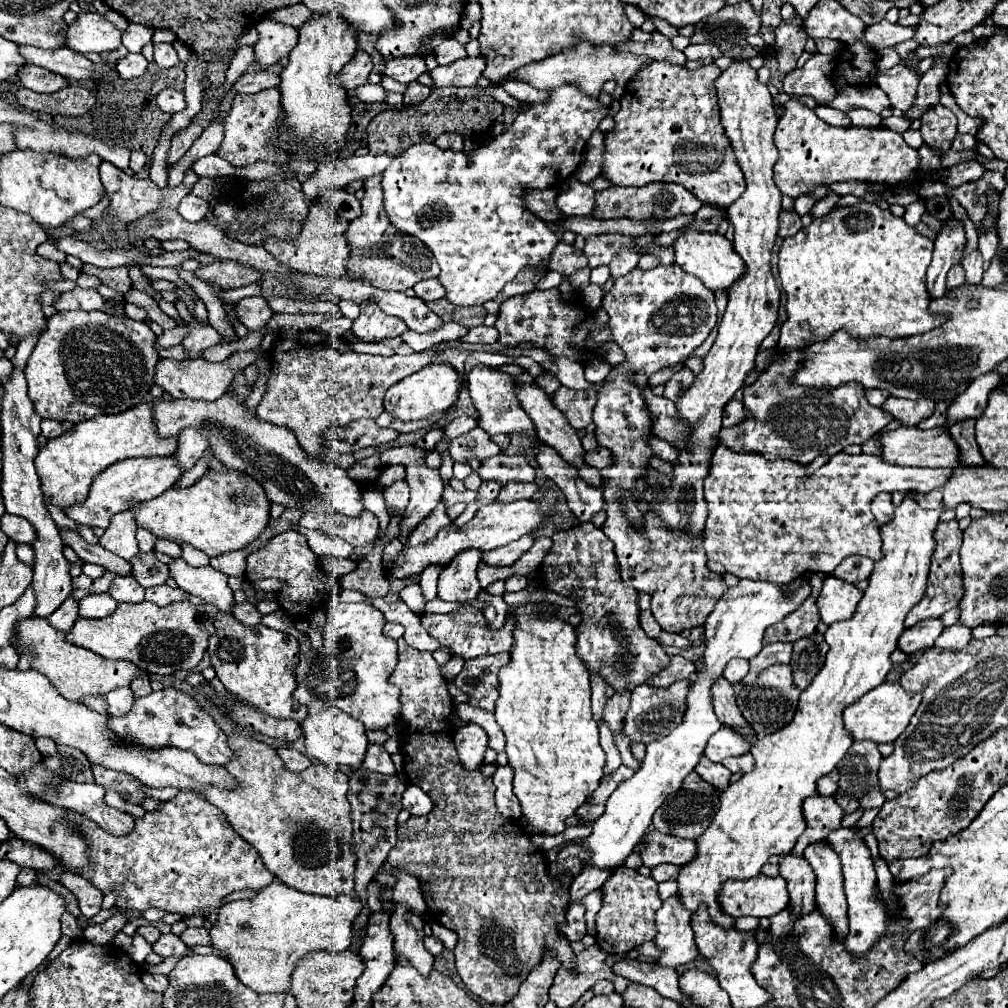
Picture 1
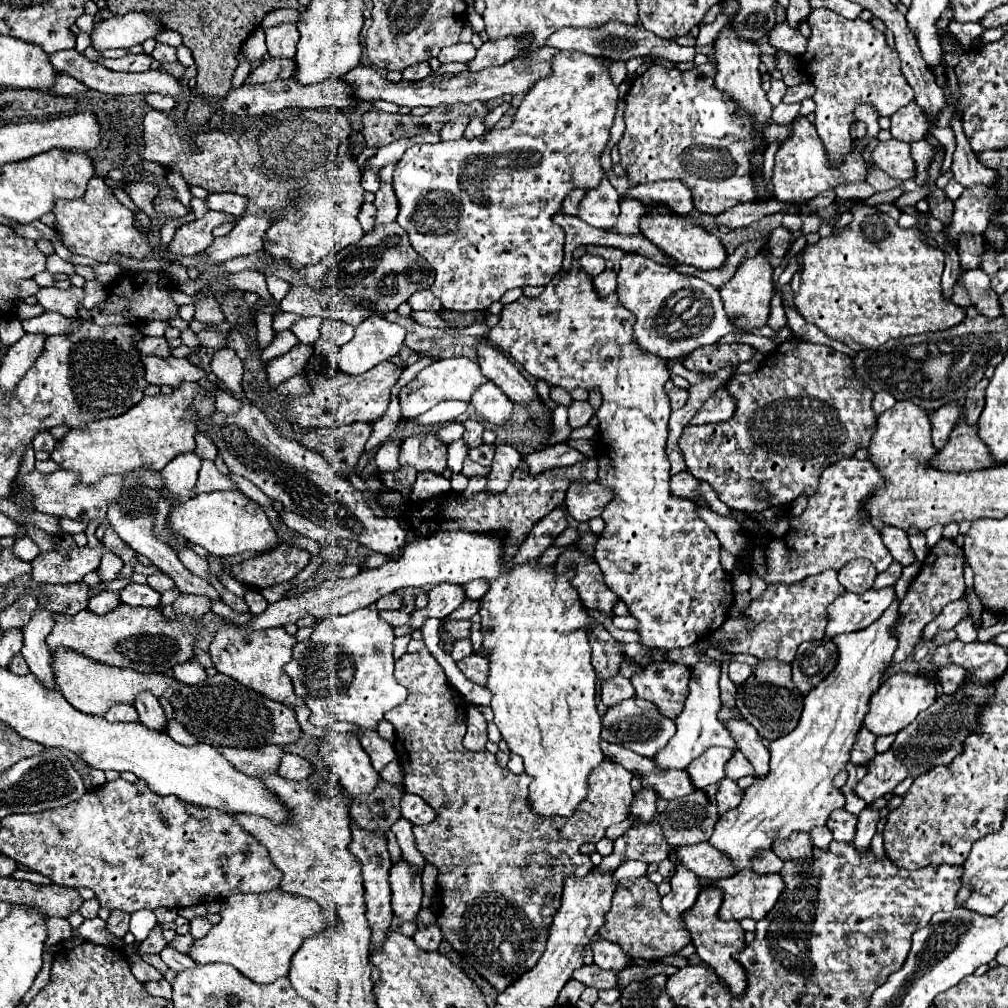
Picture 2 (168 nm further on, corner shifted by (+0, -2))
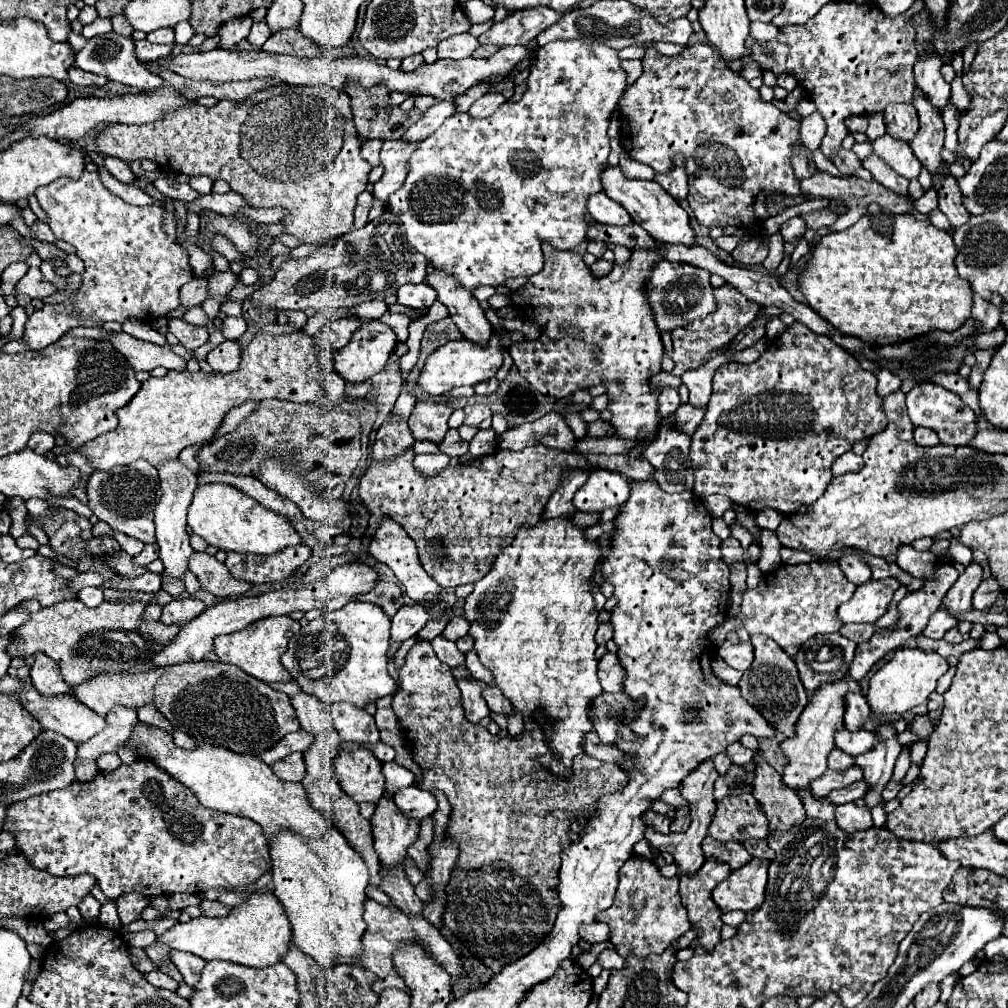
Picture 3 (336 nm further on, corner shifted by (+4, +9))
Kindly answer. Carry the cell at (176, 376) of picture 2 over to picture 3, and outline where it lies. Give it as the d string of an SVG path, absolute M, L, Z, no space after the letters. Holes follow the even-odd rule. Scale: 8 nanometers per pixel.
M108 332L106 338L112 346L128 360L134 370L152 370L164 366L166 370L186 370L186 360L174 354L168 346L158 346L152 342L138 340L126 332Z

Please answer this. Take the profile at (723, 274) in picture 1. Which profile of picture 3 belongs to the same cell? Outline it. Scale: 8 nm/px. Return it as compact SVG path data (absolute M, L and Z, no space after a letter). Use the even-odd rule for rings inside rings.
M604 164L604 172L602 172L602 190L608 198L616 200L618 204L622 204L628 214L632 216L632 220L636 224L640 224L652 238L656 238L656 242L662 244L694 244L694 232L690 228L690 220L688 214L680 208L680 204L668 196L668 192L664 192L664 188L660 188L660 184L652 182L652 180L630 180L622 174L620 166L610 166Z

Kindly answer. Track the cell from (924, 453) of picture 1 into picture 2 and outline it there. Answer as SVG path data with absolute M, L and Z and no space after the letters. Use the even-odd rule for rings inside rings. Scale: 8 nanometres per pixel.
M958 423L944 449L940 449L928 465L940 471L972 471L994 465L996 461L988 455L988 447L978 437L976 427L968 423Z

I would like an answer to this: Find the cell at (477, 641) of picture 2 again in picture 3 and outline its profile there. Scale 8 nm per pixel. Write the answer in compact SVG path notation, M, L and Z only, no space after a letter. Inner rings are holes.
M475 649L466 654L466 667L476 679L482 680L490 686L497 687L491 671L481 664Z

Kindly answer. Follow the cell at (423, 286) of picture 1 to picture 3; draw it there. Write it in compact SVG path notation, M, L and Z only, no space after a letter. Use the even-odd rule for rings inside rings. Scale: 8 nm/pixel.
M404 284L396 292L396 302L406 308L430 308L436 302L436 292L428 284Z

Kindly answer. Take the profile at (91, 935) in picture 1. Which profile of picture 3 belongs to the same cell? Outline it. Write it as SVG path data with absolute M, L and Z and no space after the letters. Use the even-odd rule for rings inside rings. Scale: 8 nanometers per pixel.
M124 894L120 898L116 898L116 906L118 906L118 916L122 924L130 924L134 920L140 918L142 910L150 904L150 900L146 896L140 894Z

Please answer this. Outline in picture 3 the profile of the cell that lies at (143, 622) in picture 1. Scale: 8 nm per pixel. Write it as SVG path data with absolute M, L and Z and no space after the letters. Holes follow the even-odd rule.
M24 600L20 606L28 612L30 618L24 622L24 626L16 628L6 652L12 658L24 658L26 654L36 654L36 652L46 654L48 658L52 658L58 664L64 682L70 686L78 686L78 684L94 678L96 674L128 672L136 666L150 664L152 656L156 652L160 652L180 630L180 626L176 626L176 624L172 624L172 626L164 626L162 622L146 624L140 618L144 612L144 602L118 602L118 604L102 602L96 608L86 608L84 604L80 604L80 600L66 600L66 602L44 608L36 600Z

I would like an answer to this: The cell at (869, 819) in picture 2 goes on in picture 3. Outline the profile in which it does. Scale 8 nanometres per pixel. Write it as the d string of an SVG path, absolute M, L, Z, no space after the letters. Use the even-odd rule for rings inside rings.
M892 722L878 724L874 732L878 738L876 748L872 748L872 752L864 752L864 756L856 756L856 766L862 768L864 780L870 786L864 798L868 808L874 808L882 800L882 790L892 778L894 762L902 750L902 746L898 744L898 732Z

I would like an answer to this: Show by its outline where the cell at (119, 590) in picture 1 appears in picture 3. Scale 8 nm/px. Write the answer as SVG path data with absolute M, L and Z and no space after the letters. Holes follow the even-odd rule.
M146 572L146 574L138 576L138 578L118 576L108 586L110 588L116 588L116 590L142 590L142 592L154 594L154 592L158 592L162 588L162 576L160 574L154 574L154 572Z

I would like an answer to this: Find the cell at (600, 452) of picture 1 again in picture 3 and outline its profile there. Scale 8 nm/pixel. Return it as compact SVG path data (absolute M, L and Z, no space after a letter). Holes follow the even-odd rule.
M536 444L530 448L524 448L520 452L510 452L510 450L496 450L488 456L480 456L472 462L466 464L456 464L444 468L444 472L438 472L438 476L426 478L414 468L414 452L404 452L404 456L396 460L388 460L384 464L372 462L364 476L360 478L360 500L364 508L368 510L368 528L364 532L366 542L362 542L362 552L360 556L368 556L368 540L374 536L376 528L384 518L392 518L398 522L404 530L408 530L408 536L416 542L418 546L418 556L424 566L424 570L442 586L442 588L456 588L460 584L476 584L480 578L484 578L498 552L512 544L516 532L522 526L534 526L538 518L544 512L544 506L552 492L558 488L562 474L566 470L592 470L586 462L584 456L578 456L576 452L560 452L552 450L548 446ZM432 540L442 542L446 548L444 552L430 550L428 544Z

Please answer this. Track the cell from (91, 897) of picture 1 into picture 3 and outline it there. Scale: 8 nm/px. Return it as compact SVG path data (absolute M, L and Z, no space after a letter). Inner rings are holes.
M86 896L82 900L82 904L78 906L80 914L84 920L96 920L98 918L98 912L100 912L100 902L94 898L94 896Z

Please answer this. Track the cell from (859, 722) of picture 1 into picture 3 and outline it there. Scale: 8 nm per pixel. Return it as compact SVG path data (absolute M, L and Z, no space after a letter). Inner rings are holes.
M918 646L916 648L898 648L894 658L884 664L872 678L870 678L870 688L868 688L868 704L872 712L878 716L904 716L910 712L914 706L922 704L928 700L928 696L936 690L938 678L948 672L948 660L942 658L936 652L924 652Z

